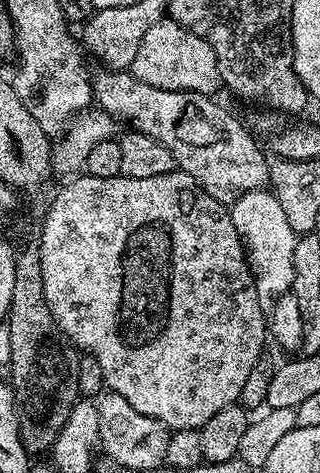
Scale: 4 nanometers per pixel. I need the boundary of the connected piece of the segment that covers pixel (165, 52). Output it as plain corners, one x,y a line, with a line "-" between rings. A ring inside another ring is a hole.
170,18
154,22
154,26
146,30
130,71
137,80
146,82
146,86
154,86
158,90
193,92
215,97
216,91
221,91
222,88
218,58
210,42
206,42
206,38
194,34
189,28

